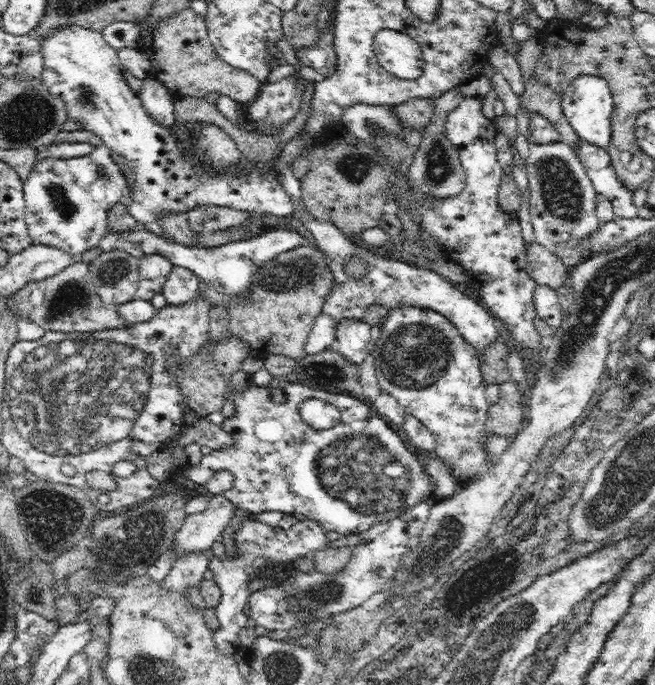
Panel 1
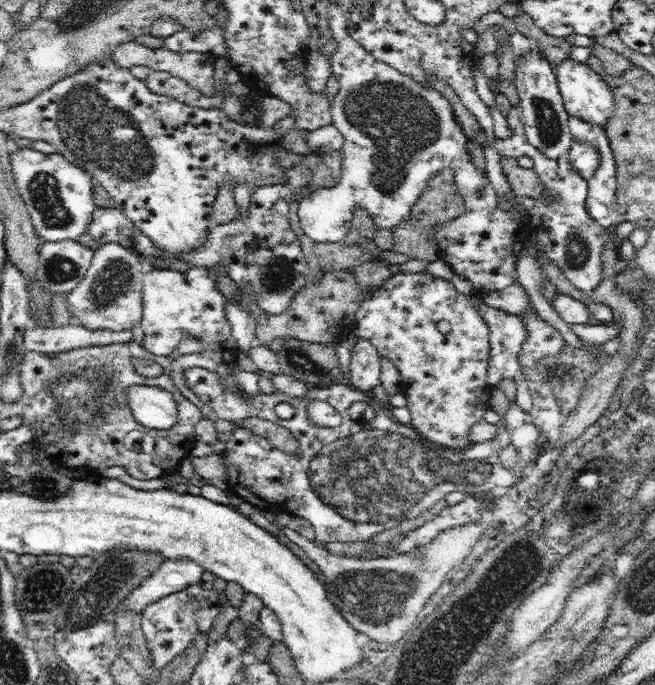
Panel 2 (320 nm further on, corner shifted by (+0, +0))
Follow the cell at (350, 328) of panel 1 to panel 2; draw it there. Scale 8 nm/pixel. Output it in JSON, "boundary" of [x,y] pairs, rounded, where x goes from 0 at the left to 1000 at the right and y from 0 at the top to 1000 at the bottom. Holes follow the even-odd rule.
{"boundary":[[[547,493],[537,508],[530,558],[544,568],[566,574],[571,564],[580,561],[580,534],[580,518],[574,507],[566,499]]]}

